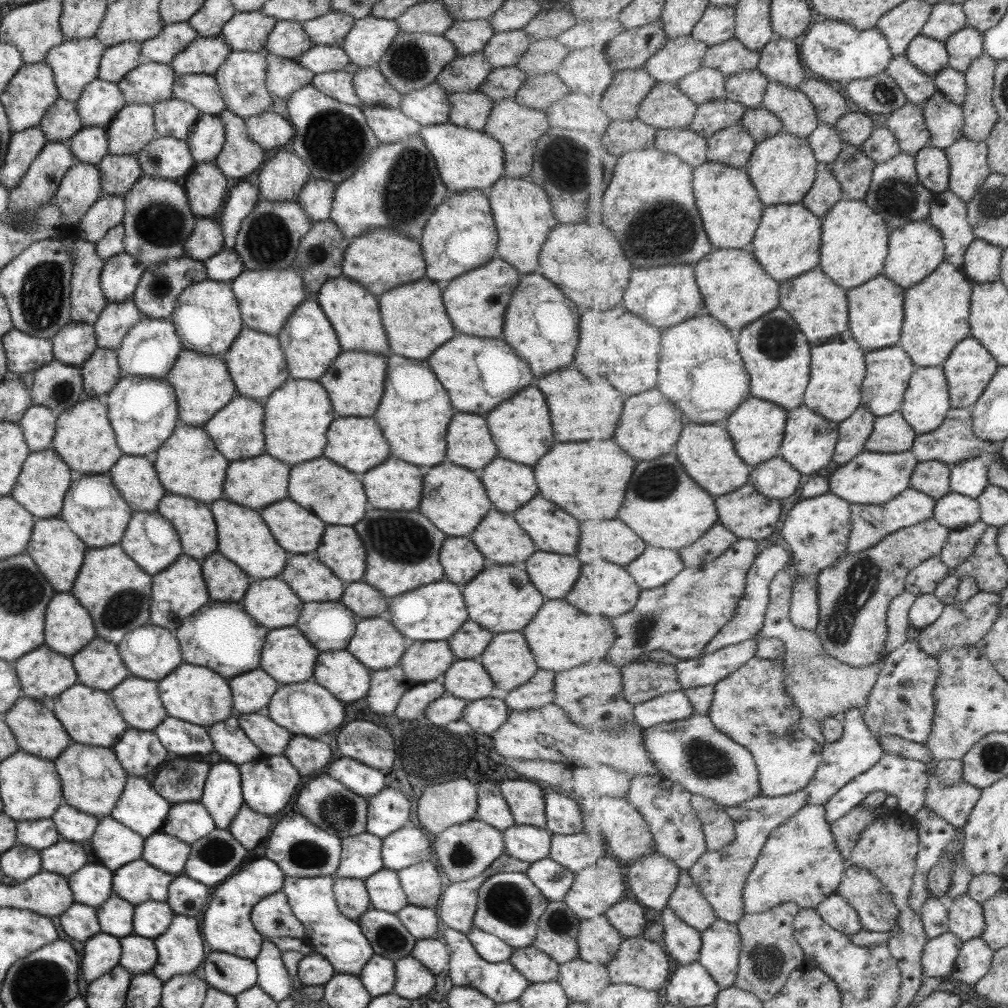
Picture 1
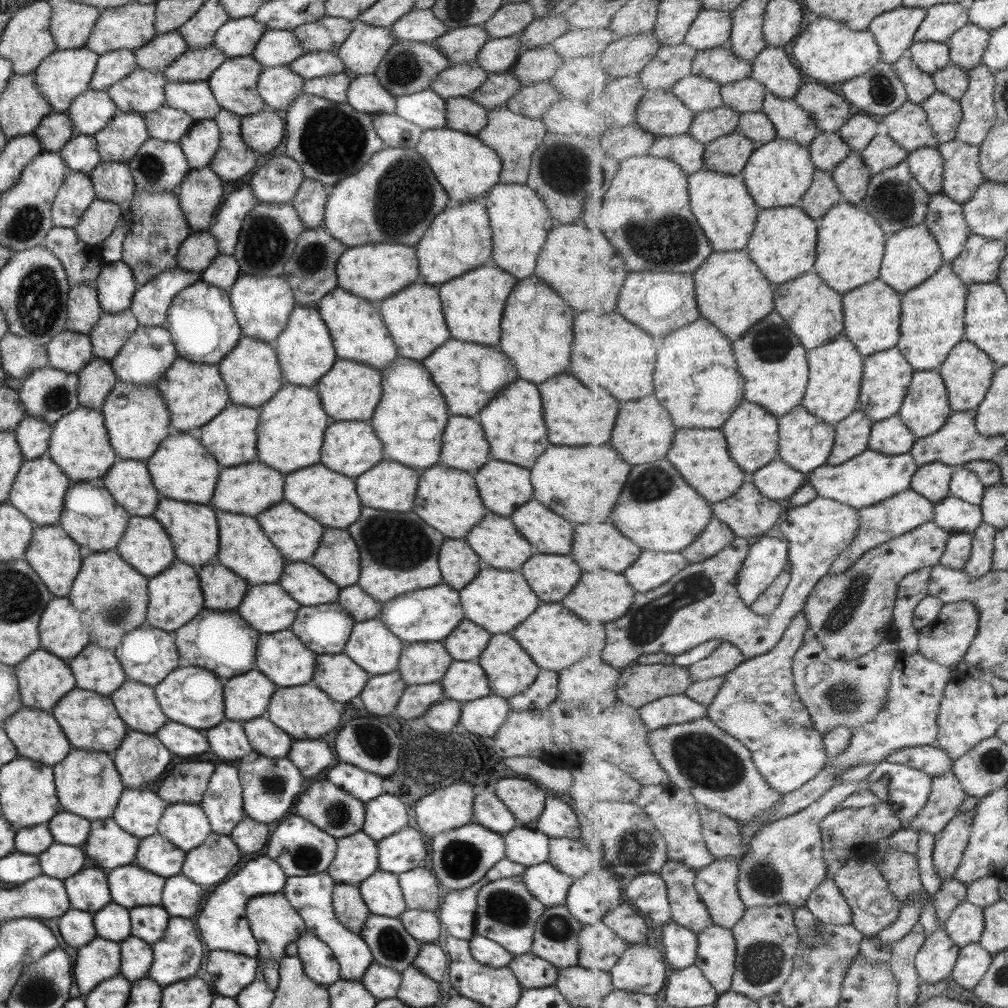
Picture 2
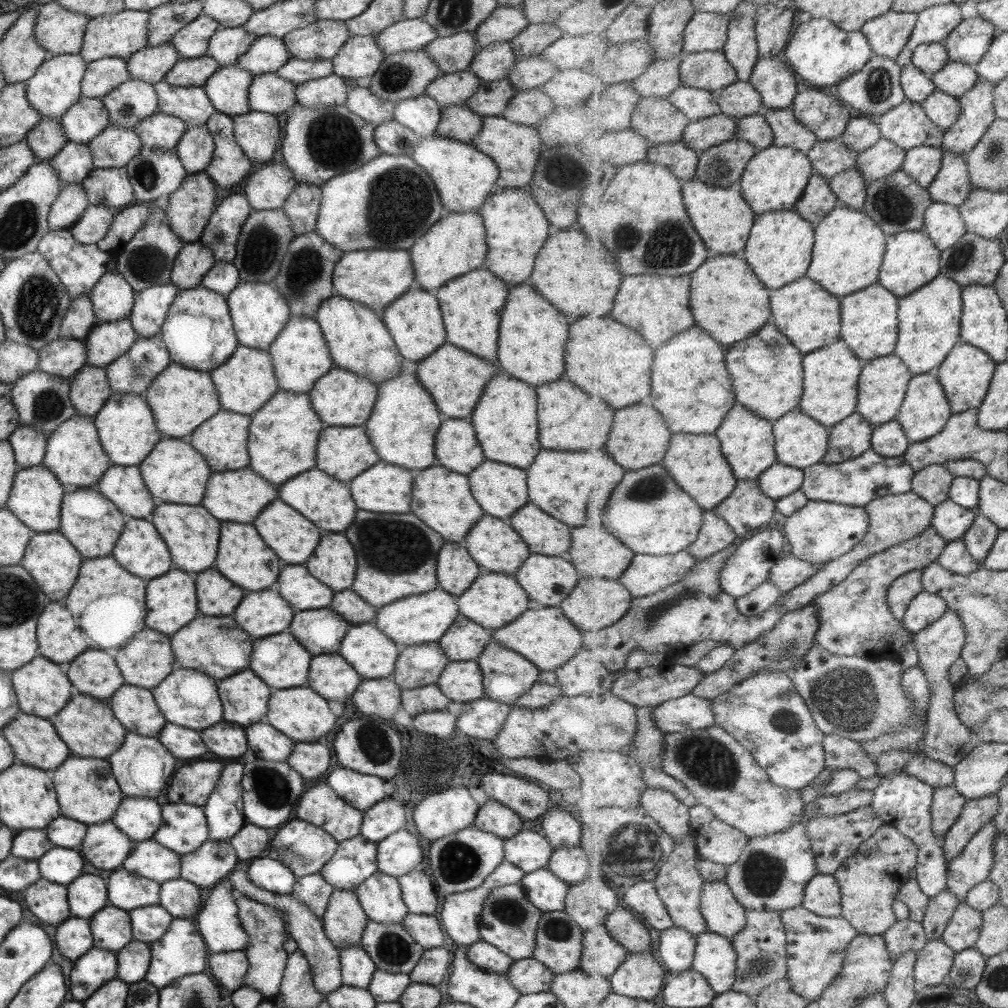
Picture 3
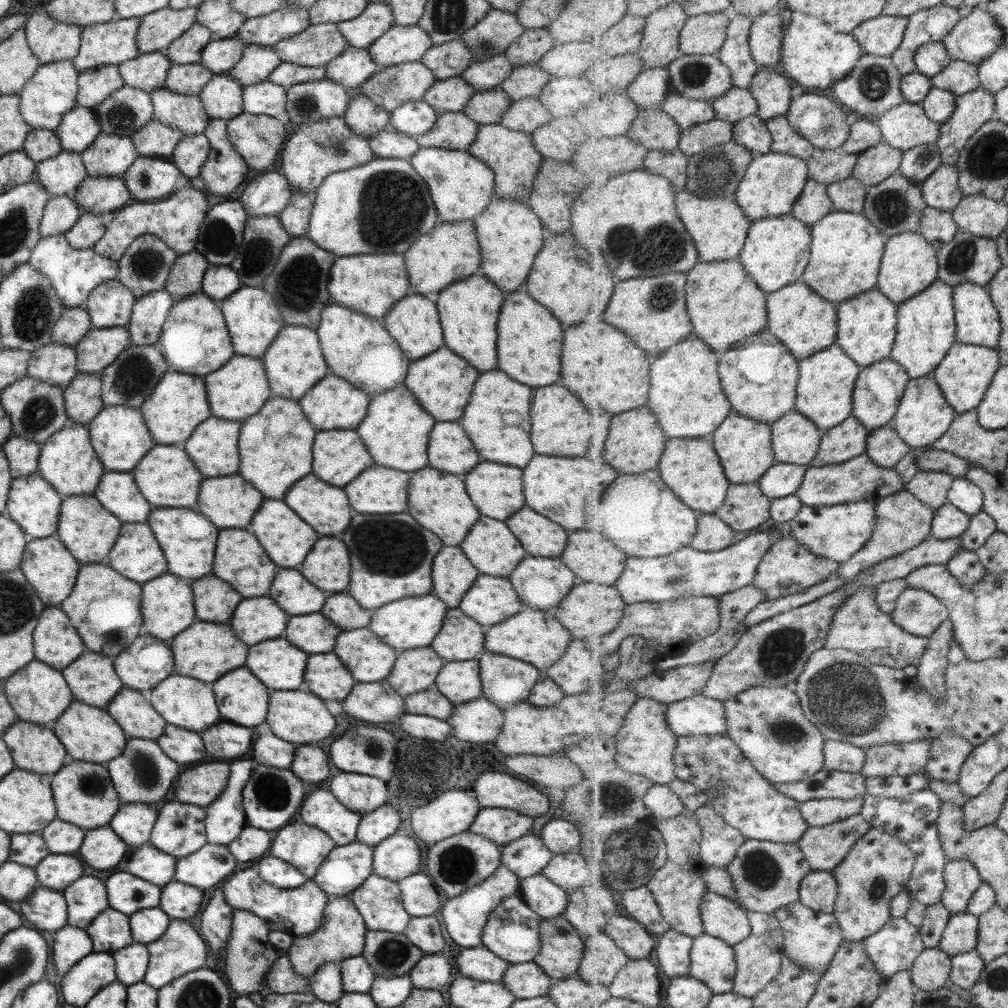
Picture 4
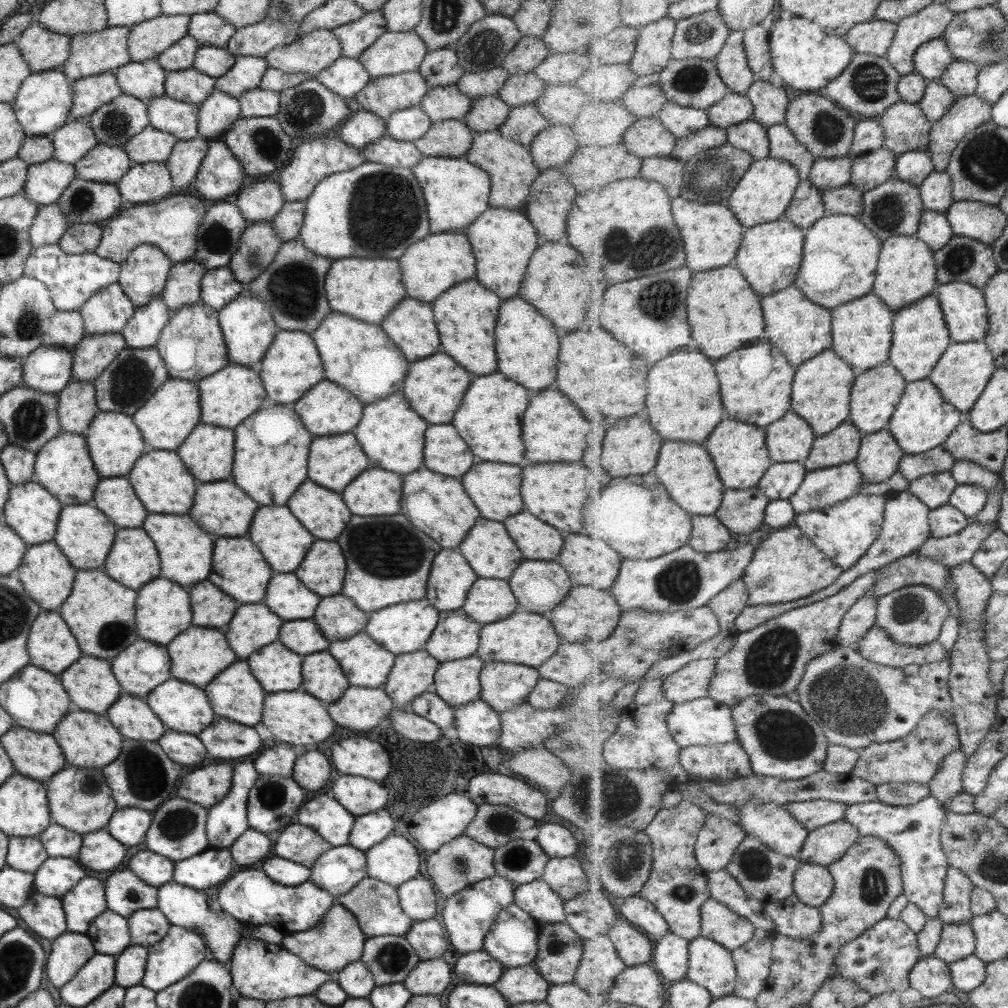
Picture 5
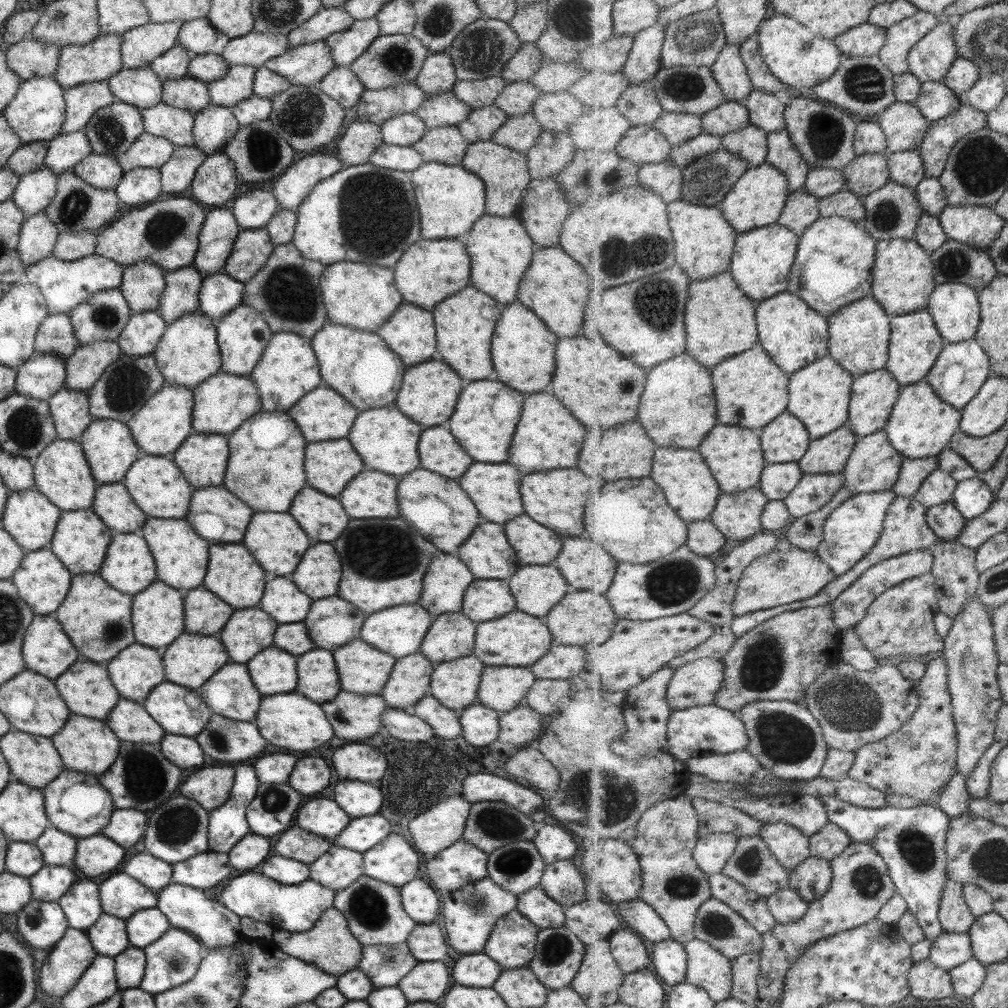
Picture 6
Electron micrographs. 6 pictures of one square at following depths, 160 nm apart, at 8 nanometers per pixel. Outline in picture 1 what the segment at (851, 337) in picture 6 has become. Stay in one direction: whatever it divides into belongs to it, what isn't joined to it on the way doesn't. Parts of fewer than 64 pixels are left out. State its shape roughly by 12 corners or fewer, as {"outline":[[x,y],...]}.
{"outline":[[884,274],[848,289],[850,330],[868,352],[899,344],[905,288]]}

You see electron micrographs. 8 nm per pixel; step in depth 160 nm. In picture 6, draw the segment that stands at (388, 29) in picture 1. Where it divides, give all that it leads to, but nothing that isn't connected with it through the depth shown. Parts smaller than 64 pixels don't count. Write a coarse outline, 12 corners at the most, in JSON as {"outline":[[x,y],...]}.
{"outline":[[334,66],[318,89],[343,109],[364,91],[349,66]]}

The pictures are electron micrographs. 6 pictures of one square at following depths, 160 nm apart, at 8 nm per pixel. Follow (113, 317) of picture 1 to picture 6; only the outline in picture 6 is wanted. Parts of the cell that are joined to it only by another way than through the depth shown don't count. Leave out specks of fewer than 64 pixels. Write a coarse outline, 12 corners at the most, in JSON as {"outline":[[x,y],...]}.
{"outline":[[116,341],[79,344],[64,387],[88,391],[121,354]]}

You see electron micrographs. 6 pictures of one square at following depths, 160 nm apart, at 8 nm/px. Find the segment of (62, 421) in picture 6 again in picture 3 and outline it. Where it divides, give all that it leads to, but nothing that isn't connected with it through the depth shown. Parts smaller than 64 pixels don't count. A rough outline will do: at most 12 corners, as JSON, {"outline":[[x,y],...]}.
{"outline":[[85,364],[69,380],[68,397],[94,417],[112,393],[103,368]]}

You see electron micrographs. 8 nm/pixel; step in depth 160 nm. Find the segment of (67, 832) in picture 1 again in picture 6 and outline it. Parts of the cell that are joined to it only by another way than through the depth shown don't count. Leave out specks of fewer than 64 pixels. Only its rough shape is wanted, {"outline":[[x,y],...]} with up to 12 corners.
{"outline":[[50,824],[33,841],[46,866],[73,866],[77,838]]}

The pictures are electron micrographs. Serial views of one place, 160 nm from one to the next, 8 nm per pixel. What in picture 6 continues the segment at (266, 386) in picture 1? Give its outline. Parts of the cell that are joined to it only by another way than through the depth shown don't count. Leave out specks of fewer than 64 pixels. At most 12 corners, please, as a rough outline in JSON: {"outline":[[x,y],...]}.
{"outline":[[248,376],[192,388],[194,433],[230,435],[260,411]]}

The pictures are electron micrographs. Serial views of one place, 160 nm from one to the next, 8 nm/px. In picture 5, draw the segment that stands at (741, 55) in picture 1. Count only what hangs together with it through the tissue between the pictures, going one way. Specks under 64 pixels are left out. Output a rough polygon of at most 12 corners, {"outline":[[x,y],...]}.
{"outline":[[672,58],[668,102],[708,110],[731,92],[715,60]]}

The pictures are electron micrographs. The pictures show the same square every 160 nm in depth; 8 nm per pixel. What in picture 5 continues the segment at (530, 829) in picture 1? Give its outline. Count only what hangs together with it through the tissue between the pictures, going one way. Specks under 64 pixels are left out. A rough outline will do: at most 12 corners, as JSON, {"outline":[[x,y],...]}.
{"outline":[[533,840],[492,849],[495,875],[515,886],[540,879],[548,856]]}

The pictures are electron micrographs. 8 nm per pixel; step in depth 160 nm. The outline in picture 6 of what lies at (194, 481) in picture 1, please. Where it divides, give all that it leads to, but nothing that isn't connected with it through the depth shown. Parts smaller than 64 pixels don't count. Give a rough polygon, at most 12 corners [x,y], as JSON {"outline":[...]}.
{"outline":[[140,455],[123,484],[153,518],[183,518],[189,484],[173,461]]}

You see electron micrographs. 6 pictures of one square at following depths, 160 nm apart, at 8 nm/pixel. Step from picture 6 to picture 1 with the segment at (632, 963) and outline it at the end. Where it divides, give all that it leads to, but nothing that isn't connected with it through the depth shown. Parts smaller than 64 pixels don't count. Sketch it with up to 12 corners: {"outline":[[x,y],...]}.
{"outline":[[631,896],[606,917],[625,938],[641,936],[645,907]]}

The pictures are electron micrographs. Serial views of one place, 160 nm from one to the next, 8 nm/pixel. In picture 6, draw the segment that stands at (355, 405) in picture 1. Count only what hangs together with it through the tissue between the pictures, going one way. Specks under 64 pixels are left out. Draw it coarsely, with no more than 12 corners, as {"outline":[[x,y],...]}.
{"outline":[[320,385],[286,411],[307,443],[347,438],[356,417]]}

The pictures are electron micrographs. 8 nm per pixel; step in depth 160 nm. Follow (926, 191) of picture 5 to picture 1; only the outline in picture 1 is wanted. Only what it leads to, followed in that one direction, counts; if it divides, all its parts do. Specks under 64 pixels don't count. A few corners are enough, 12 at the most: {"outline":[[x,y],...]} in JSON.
{"outline":[[963,137],[944,151],[950,189],[968,203],[992,174],[986,141]]}

